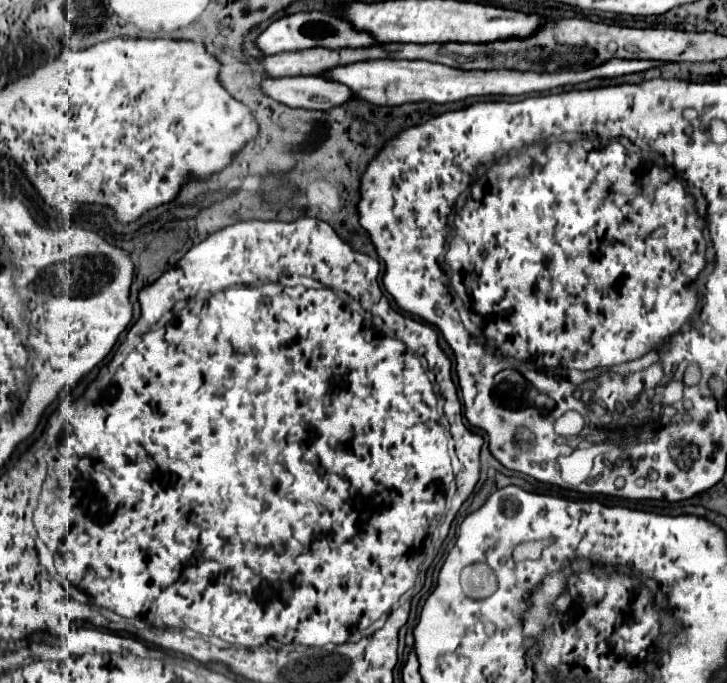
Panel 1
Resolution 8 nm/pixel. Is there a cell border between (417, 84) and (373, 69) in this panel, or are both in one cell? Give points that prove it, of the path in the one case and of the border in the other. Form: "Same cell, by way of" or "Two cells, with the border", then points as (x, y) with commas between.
Same cell, by way of (398, 71)

